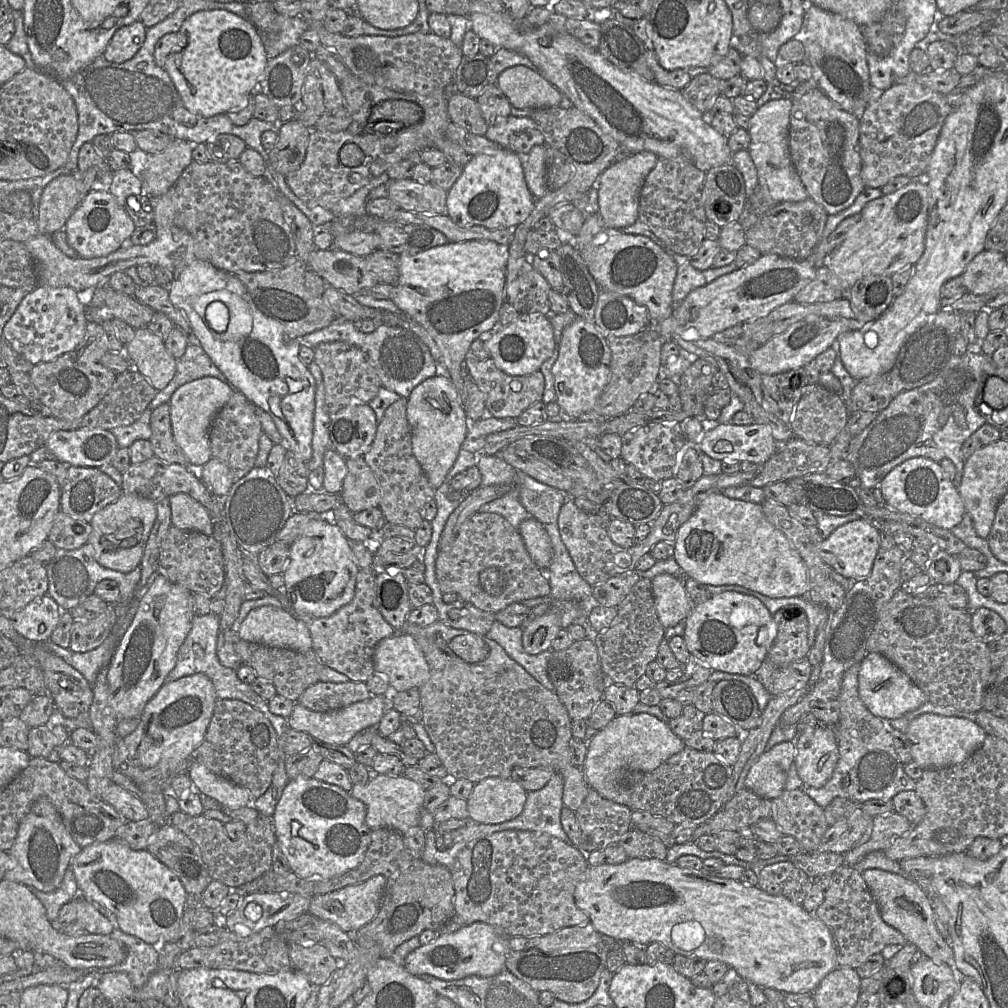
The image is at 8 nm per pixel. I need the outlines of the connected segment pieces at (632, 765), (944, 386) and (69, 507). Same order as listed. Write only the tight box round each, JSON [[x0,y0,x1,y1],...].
[[582,713,686,805],[847,351,998,490],[60,466,122,523]]

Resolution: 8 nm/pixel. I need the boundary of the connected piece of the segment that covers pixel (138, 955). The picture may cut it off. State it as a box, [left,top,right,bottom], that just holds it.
[92,902,158,989]

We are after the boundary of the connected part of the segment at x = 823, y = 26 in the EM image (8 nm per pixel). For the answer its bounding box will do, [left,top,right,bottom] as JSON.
[801,4,872,118]

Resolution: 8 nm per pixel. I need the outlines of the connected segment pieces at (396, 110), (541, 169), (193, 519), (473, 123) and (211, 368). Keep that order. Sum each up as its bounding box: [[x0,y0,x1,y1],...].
[[368,100,423,126],[522,145,548,199],[169,493,214,535],[448,93,488,135],[149,342,232,410]]

